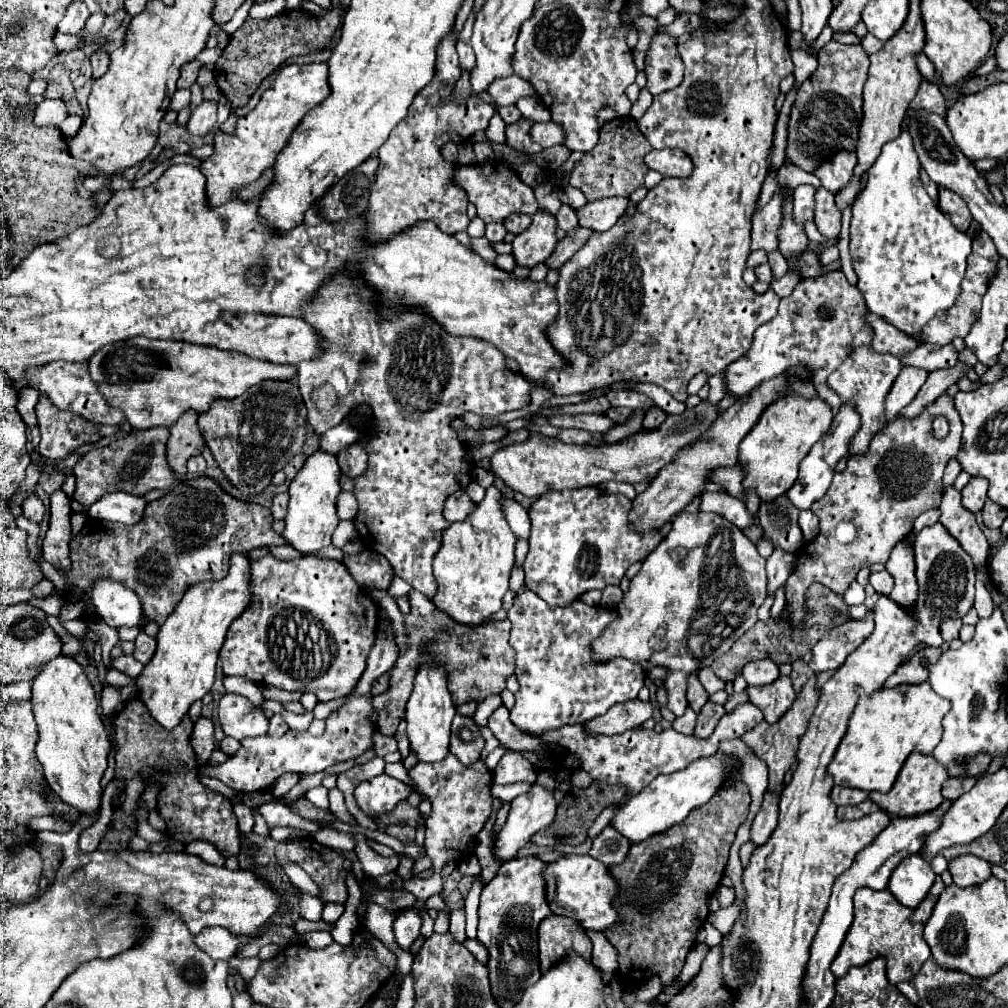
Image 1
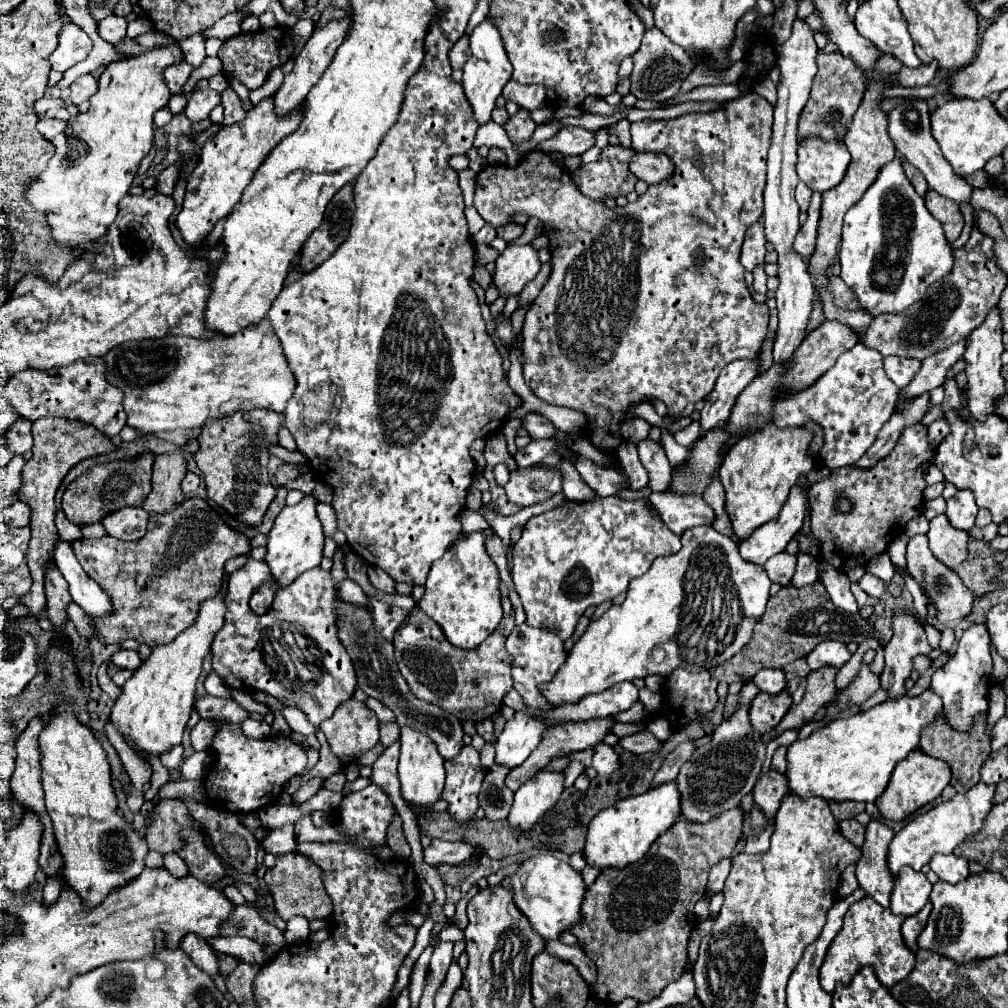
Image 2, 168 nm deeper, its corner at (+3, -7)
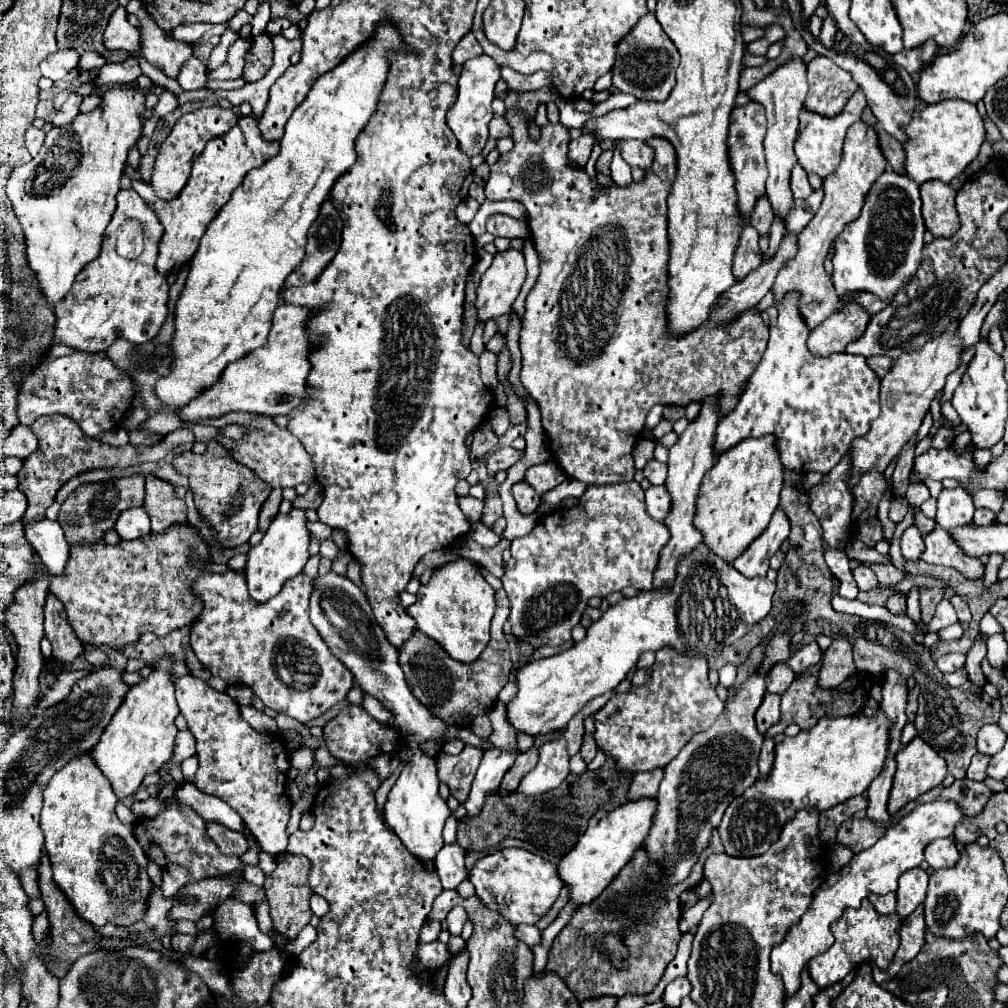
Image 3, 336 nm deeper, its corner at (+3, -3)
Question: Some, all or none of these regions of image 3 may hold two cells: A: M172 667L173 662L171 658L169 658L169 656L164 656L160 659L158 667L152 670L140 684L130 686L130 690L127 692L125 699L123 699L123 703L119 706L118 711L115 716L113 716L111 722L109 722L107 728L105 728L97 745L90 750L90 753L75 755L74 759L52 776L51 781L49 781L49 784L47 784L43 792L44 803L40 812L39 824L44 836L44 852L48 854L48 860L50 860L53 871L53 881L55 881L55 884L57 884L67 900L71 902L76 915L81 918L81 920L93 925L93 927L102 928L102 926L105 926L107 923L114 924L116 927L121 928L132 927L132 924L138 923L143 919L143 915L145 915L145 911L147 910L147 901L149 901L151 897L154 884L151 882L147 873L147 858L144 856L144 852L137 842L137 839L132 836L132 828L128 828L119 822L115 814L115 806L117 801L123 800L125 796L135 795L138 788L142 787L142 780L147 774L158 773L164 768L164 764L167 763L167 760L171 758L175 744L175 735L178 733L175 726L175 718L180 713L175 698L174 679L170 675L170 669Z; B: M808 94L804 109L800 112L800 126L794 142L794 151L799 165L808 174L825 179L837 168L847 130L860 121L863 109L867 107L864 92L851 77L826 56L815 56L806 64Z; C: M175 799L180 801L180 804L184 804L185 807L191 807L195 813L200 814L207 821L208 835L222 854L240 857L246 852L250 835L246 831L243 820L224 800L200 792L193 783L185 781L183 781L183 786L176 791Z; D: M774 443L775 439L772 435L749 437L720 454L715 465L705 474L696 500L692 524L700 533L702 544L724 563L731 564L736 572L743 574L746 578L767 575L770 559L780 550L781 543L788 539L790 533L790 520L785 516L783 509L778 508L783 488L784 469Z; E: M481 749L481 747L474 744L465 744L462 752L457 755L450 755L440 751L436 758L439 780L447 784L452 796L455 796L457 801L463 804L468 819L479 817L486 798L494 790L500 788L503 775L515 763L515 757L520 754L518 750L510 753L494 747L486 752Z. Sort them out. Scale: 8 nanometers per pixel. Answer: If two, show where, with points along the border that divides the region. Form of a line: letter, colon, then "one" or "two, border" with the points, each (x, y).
A: two, border (90, 753), (91, 760), (106, 778), (118, 800)
B: two, border (858, 88), (835, 115), (821, 115), (806, 108), (804, 109)
C: two, border (207, 822), (216, 821), (238, 831), (248, 839)
D: two, border (777, 506), (763, 531), (730, 563)
E: two, border (484, 752), (476, 768), (466, 798), (461, 802)

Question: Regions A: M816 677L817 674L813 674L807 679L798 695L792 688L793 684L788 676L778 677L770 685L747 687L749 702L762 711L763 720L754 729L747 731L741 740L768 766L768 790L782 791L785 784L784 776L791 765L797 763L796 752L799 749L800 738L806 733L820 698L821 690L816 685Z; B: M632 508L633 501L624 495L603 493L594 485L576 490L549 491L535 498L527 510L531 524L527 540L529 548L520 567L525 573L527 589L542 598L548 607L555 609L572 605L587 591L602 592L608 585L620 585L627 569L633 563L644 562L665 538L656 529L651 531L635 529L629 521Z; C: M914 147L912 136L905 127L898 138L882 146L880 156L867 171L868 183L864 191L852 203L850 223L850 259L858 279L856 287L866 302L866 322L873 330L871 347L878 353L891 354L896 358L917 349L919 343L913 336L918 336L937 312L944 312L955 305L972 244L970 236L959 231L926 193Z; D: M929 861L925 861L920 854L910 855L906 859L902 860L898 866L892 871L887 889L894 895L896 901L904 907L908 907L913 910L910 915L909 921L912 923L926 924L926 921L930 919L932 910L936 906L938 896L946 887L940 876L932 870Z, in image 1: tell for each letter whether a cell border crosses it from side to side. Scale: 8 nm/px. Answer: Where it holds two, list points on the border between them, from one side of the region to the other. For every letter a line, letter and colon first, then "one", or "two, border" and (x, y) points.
A: two, border (797, 695), (793, 703), (778, 720), (774, 722), (763, 720)
B: one
C: two, border (868, 311), (888, 320), (900, 331), (912, 337)
D: two, border (937, 876), (925, 897), (912, 909)

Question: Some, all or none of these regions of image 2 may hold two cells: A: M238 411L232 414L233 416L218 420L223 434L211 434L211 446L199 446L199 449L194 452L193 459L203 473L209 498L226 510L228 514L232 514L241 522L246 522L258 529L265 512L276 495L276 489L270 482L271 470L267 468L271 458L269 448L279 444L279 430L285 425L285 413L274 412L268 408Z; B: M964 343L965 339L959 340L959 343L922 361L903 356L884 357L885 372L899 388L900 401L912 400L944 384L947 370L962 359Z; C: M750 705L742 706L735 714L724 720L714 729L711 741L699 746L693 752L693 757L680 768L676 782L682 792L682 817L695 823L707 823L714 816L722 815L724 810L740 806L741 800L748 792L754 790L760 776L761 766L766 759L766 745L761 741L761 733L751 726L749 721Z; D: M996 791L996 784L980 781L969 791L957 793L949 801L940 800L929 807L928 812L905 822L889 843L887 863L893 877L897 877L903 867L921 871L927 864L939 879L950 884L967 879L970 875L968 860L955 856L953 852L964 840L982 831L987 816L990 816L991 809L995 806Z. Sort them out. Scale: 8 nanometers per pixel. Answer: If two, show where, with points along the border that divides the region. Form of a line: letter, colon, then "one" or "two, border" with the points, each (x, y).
A: one
B: two, border (922, 361), (911, 379), (899, 389)
C: one
D: two, border (952, 853), (936, 854), (929, 861), (929, 864)

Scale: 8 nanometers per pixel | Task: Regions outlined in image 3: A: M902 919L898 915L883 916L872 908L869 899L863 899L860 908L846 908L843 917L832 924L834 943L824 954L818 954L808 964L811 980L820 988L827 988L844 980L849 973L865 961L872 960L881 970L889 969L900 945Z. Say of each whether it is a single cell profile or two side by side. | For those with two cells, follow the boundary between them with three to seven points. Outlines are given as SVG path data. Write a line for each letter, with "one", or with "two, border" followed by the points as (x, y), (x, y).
A: one

